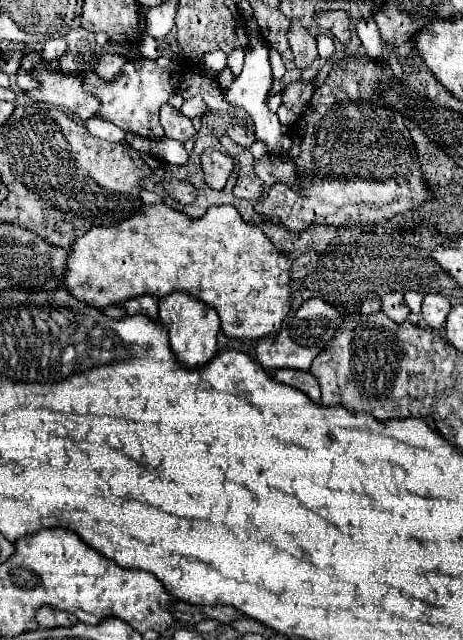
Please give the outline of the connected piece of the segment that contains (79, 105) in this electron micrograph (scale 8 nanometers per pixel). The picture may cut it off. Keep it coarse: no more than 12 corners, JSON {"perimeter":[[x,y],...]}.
{"perimeter":[[45,67],[33,75],[43,87],[31,99],[63,107],[87,121],[99,99],[85,91],[81,75]]}

